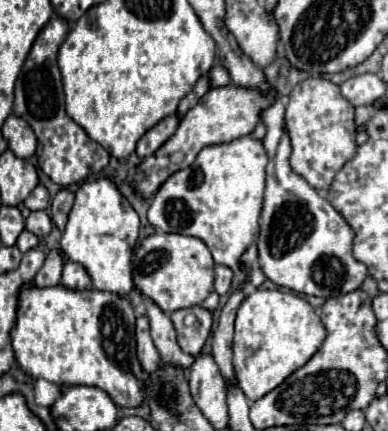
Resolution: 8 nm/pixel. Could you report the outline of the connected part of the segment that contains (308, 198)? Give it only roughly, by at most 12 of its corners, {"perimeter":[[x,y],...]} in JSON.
{"perimeter":[[280,98],[262,112],[270,158],[262,272],[306,296],[360,288],[354,230],[288,168]]}

